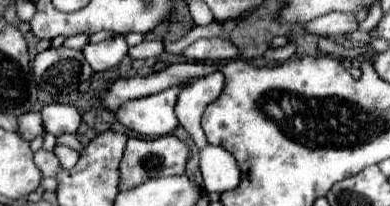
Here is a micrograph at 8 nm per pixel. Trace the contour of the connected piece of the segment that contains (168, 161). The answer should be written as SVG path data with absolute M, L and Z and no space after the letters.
M164 135L164 137L154 137L154 139L140 139L140 137L130 137L124 157L120 161L120 189L132 189L146 179L154 177L170 177L170 175L182 175L186 169L188 161L188 147L184 141L180 141L174 135Z

